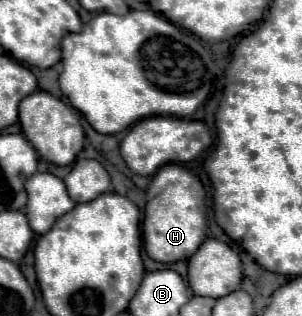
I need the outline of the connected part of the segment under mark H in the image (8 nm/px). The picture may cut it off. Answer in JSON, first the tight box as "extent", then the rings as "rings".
{"extent":[142,165,206,263],"rings":[[[168,165],[154,175],[152,183],[160,187],[164,185],[166,189],[146,203],[142,223],[146,255],[160,263],[174,263],[192,257],[206,237],[206,217],[204,217],[206,193],[200,179],[180,165]]]}

